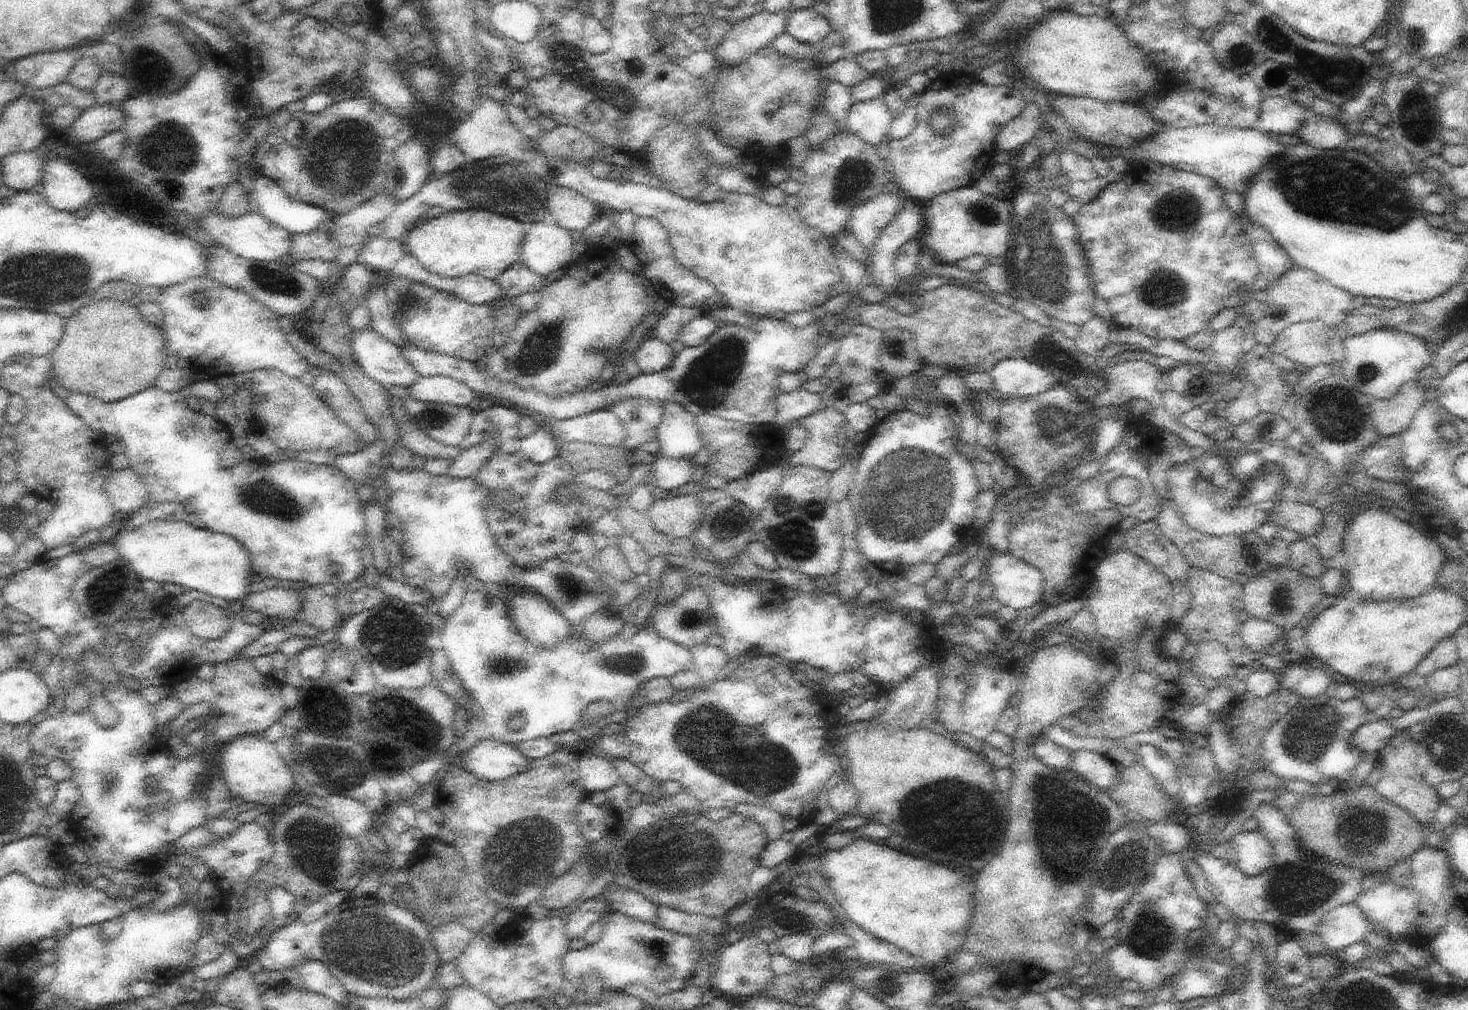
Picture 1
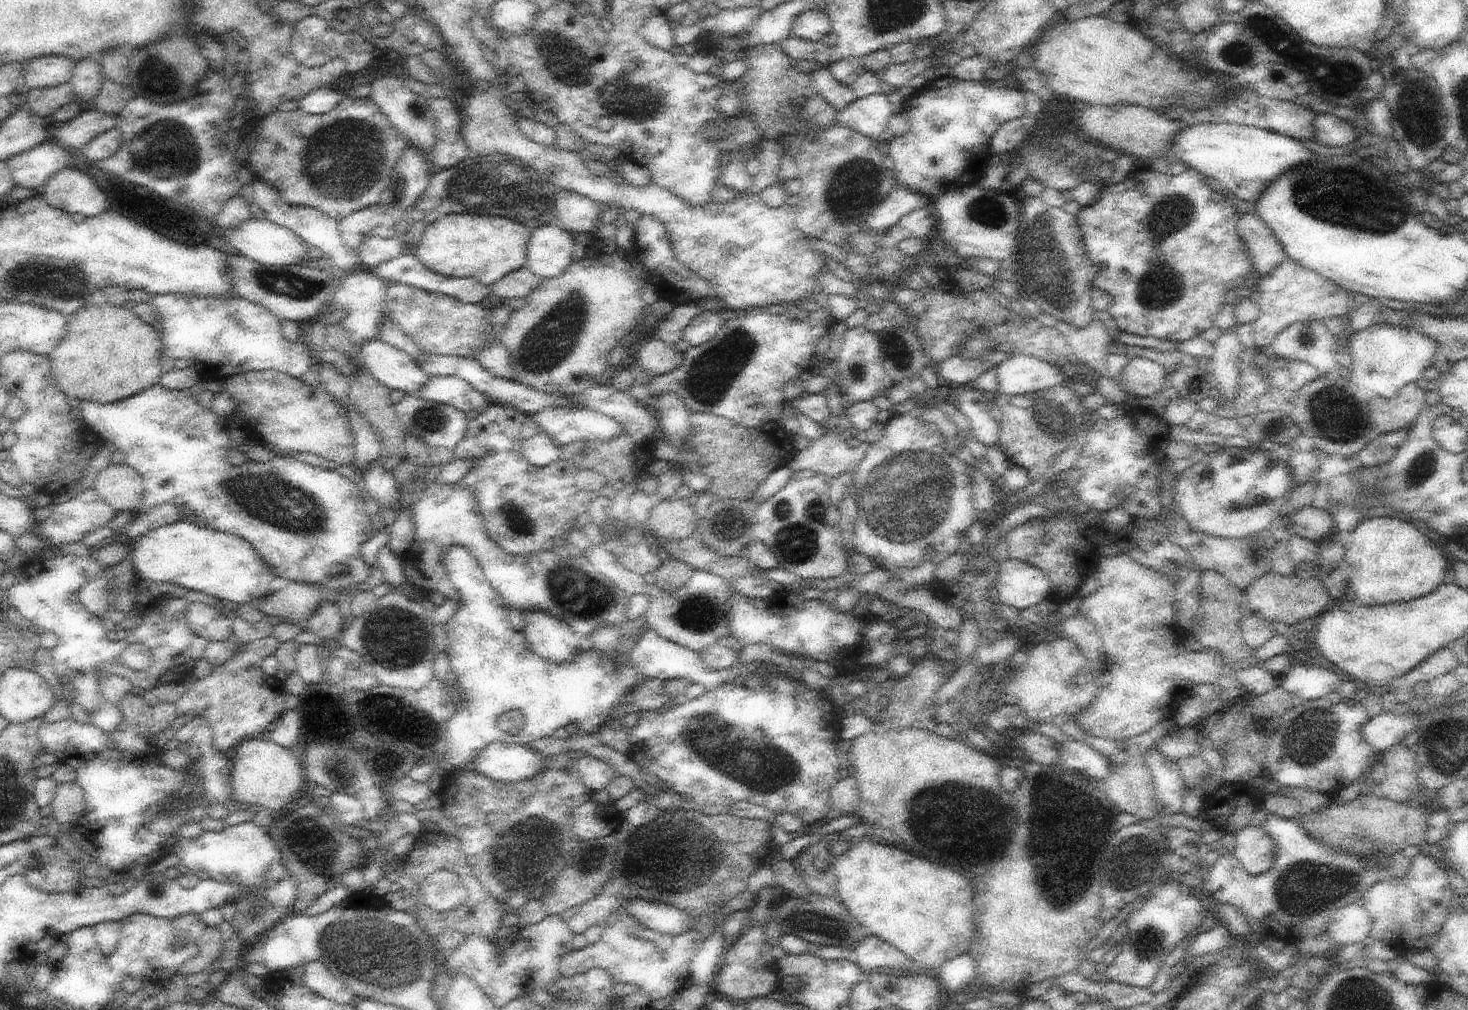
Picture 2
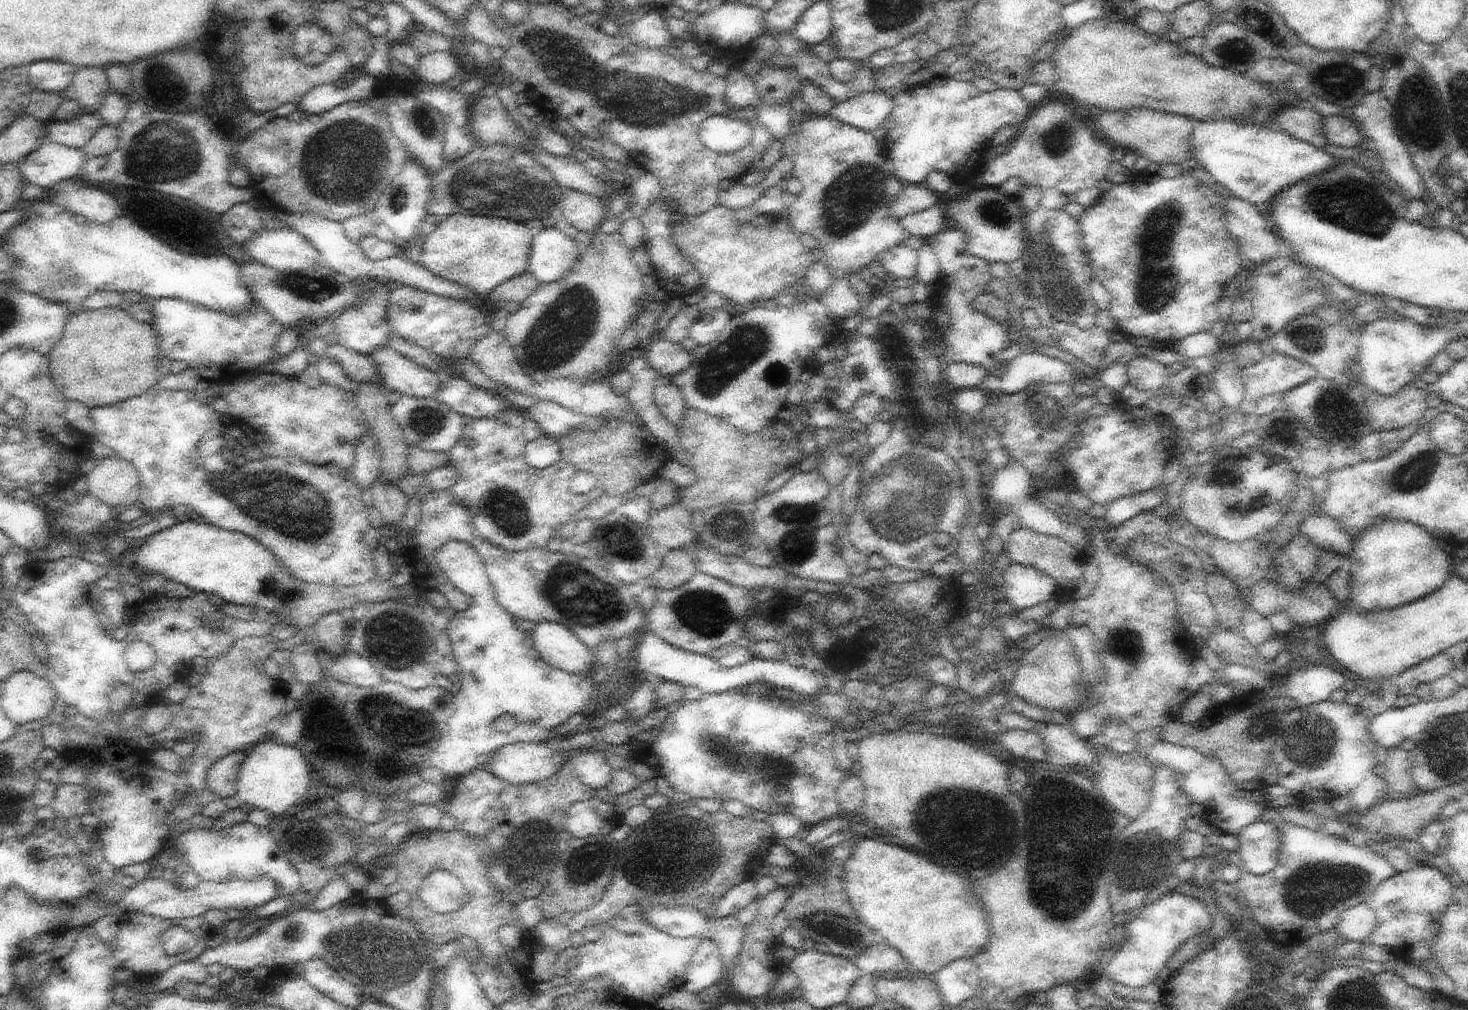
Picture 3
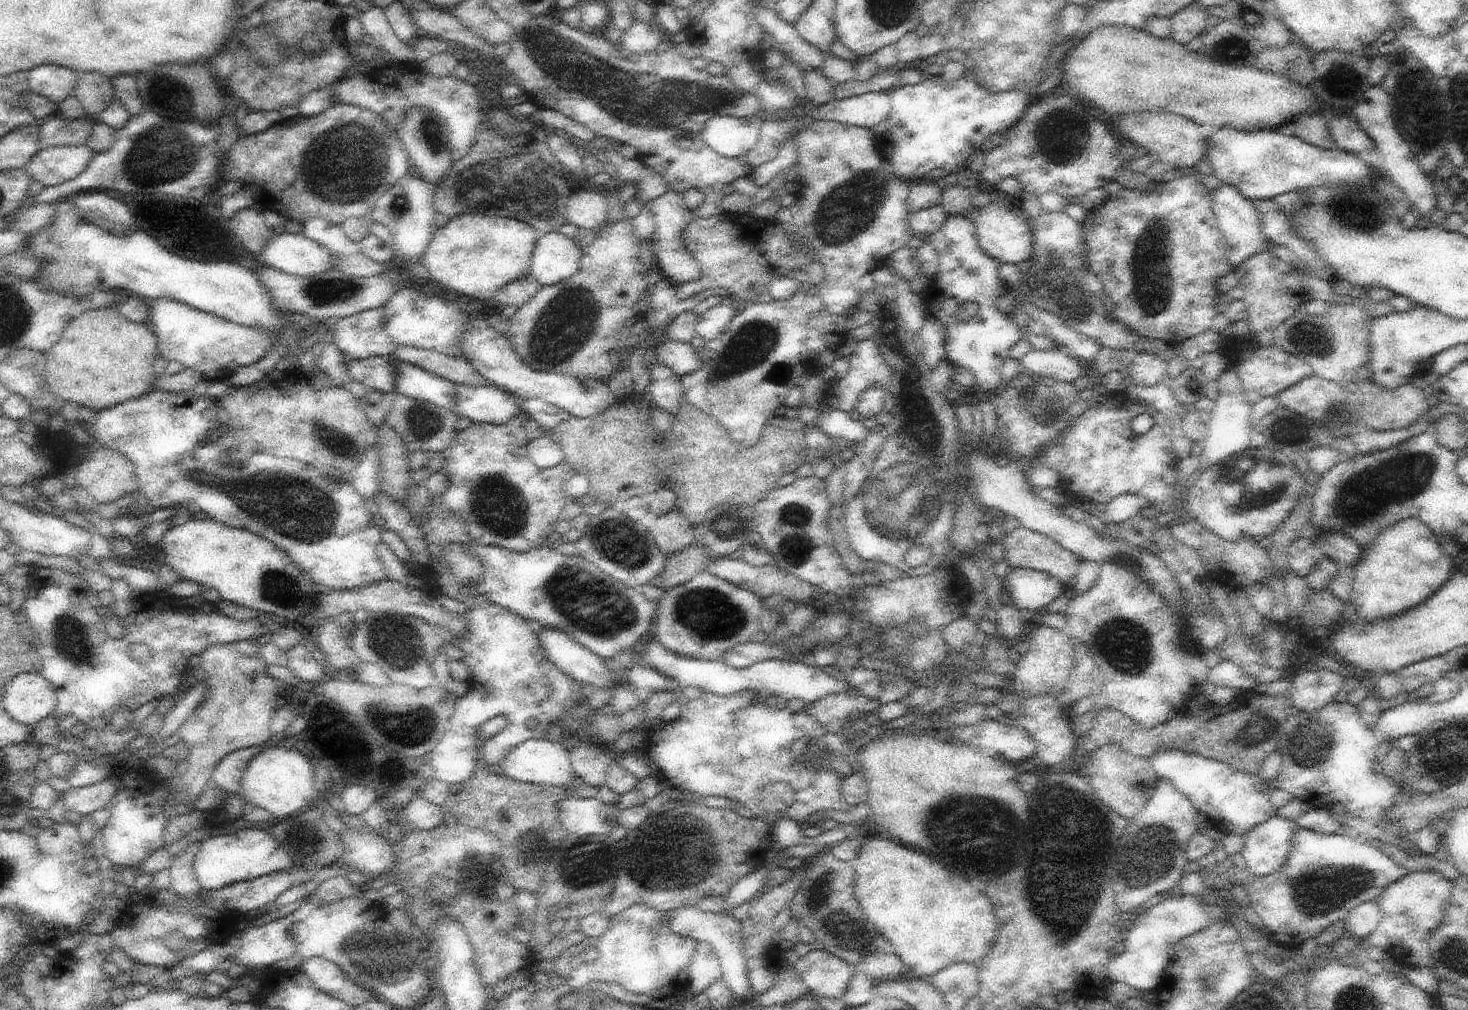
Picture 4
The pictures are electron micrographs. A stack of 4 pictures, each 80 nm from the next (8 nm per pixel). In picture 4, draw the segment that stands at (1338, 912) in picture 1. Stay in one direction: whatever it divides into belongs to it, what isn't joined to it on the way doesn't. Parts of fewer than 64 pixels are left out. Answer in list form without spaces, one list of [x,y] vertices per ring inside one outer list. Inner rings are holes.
[[[1364,901],[1350,912],[1350,916],[1344,919],[1345,927],[1354,938],[1366,938],[1373,933],[1380,924],[1382,913],[1376,901]]]

